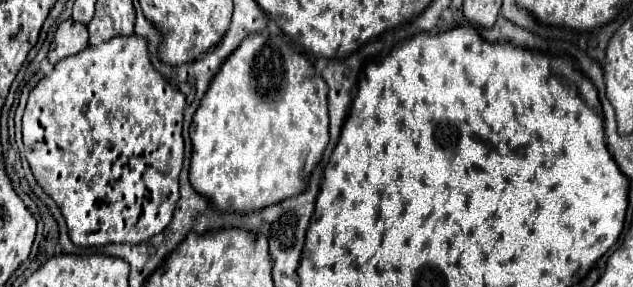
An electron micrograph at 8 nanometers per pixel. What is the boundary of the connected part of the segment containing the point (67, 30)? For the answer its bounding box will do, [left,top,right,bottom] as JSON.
[48,19,88,65]

